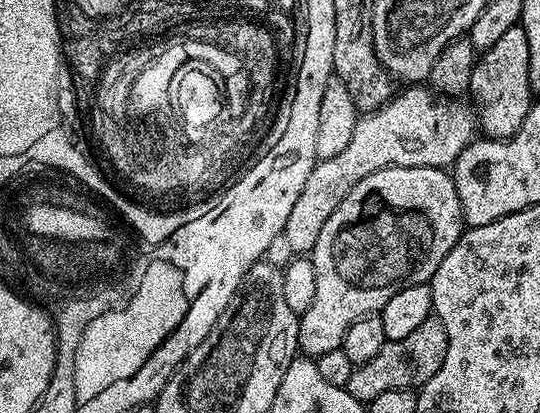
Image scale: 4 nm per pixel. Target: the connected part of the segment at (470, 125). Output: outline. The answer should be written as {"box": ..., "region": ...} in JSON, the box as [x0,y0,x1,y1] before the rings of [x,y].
{"box":[283,85,477,253],"region":[[[407,85],[396,90],[389,102],[381,105],[375,111],[360,114],[357,125],[353,129],[353,137],[345,144],[341,153],[328,159],[318,160],[305,180],[297,202],[289,213],[289,221],[285,221],[283,235],[292,245],[295,253],[309,253],[317,245],[317,237],[321,237],[321,229],[325,229],[325,221],[333,217],[337,205],[345,201],[347,194],[357,185],[357,181],[365,181],[369,173],[377,173],[386,167],[442,167],[450,168],[455,158],[471,144],[477,135],[477,111],[470,102],[462,103],[459,97],[444,97],[427,85]]]}

